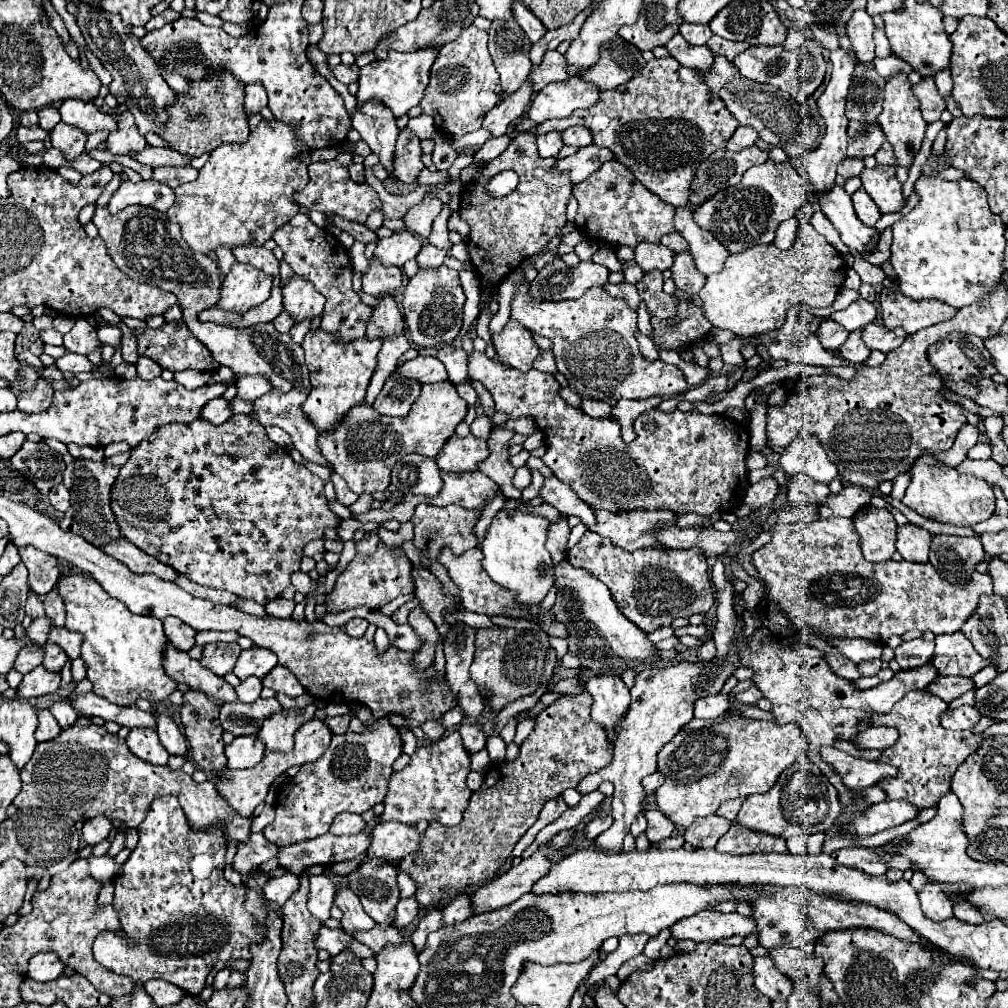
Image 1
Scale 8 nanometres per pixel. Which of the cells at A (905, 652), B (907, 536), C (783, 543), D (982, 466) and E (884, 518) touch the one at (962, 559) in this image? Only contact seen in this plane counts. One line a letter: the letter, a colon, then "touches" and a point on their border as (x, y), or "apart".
A: apart
B: touches (929, 549)
C: touches (947, 580)
D: apart
E: apart

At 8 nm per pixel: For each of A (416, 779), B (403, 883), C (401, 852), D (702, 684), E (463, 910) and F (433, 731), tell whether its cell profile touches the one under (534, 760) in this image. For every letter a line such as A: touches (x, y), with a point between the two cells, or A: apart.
A: touches (461, 818)
B: touches (411, 879)
C: touches (419, 843)
D: touches (607, 764)
E: touches (454, 897)
F: apart

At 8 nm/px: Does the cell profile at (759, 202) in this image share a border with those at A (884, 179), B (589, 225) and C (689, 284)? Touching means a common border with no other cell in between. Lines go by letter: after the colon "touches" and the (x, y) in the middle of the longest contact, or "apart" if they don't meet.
A: apart
B: apart
C: apart

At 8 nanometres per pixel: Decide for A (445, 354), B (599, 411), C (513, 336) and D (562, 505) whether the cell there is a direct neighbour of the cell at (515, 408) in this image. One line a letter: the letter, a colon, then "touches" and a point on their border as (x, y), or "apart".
A: touches (467, 368)
B: touches (594, 417)
C: touches (512, 367)
D: touches (573, 492)

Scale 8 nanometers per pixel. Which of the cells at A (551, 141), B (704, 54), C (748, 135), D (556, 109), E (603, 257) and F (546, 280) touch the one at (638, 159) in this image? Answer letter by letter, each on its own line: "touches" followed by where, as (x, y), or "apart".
A: touches (549, 132)
B: touches (681, 63)
C: touches (731, 136)
D: touches (574, 111)
E: apart
F: apart

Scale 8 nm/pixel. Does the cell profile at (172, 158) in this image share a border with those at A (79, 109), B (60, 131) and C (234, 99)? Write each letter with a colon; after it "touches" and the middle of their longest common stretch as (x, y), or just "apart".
A: apart
B: apart
C: touches (180, 151)

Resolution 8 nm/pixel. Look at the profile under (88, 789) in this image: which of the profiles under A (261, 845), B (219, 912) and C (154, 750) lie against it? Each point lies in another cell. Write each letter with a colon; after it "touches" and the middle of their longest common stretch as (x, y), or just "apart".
A: touches (246, 841)
B: touches (185, 817)
C: touches (140, 757)

